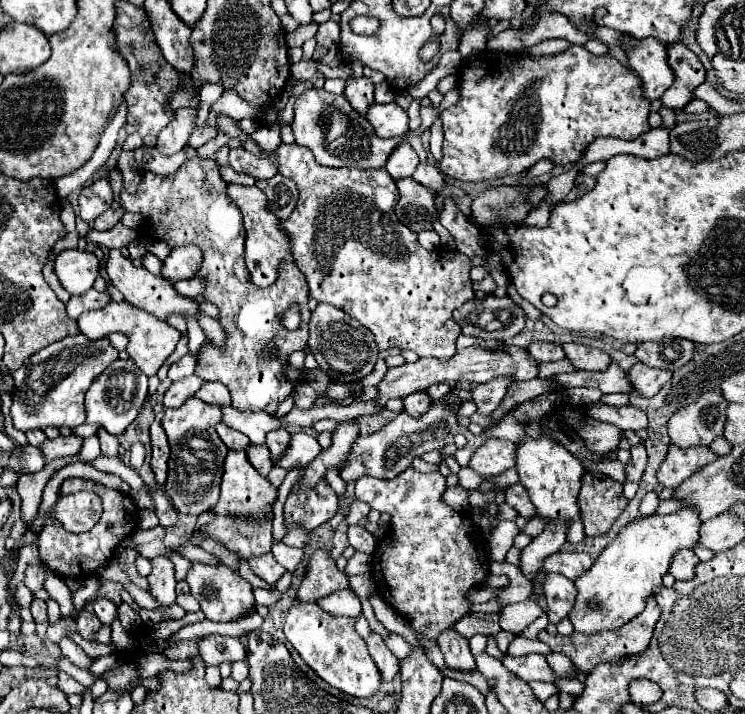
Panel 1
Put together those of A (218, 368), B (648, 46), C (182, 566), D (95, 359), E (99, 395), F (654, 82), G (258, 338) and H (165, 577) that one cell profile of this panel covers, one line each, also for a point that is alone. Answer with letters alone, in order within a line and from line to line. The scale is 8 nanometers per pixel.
A G
B F
C
D
E
H

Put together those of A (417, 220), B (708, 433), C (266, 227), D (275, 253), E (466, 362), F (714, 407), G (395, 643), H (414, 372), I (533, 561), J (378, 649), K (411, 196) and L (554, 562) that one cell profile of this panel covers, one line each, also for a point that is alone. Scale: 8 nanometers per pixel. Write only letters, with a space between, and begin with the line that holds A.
A K
B F
C D
E H
G
I
J
L

